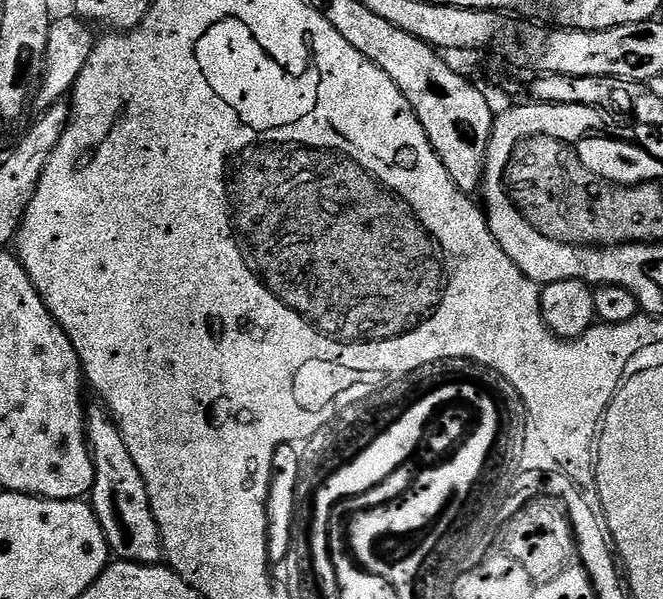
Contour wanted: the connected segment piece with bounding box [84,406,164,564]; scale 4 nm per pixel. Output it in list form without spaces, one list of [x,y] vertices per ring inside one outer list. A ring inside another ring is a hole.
[[[97,406],[87,409],[84,429],[88,435],[88,451],[94,462],[90,503],[102,526],[111,555],[116,560],[129,560],[135,564],[161,563],[164,547],[160,544],[158,522],[154,522],[154,514],[150,510],[144,473],[134,466],[128,441],[122,438],[120,427],[103,407]]]

